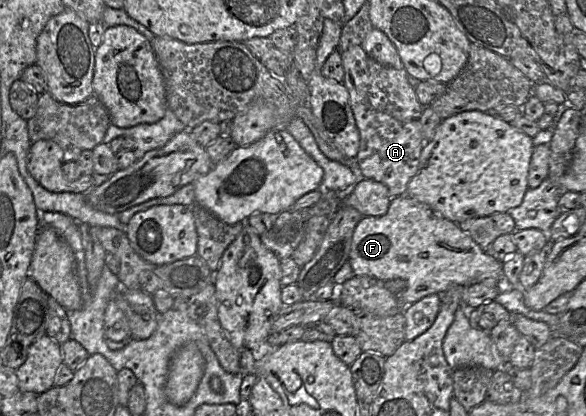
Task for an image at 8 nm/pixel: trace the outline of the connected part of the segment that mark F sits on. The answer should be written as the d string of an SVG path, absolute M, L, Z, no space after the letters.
M402 195L392 197L386 214L363 216L354 229L348 262L355 276L367 275L380 280L402 279L406 288L399 294L404 310L431 294L443 294L454 285L468 286L484 280L502 280L502 262L488 255L458 224L432 211L427 205Z

